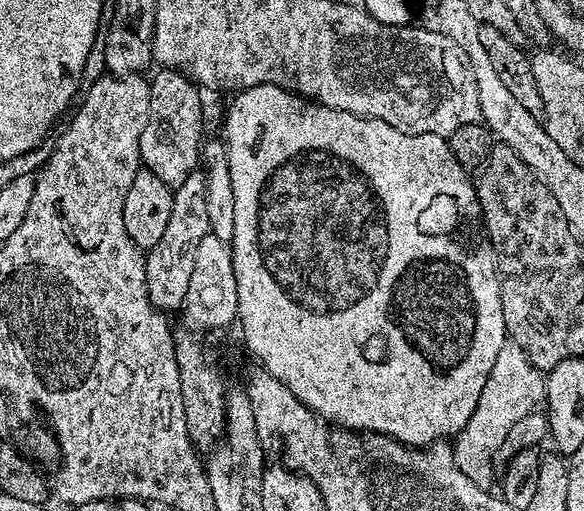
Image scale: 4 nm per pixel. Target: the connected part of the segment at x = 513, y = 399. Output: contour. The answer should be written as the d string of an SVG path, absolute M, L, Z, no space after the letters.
M511 344L503 346L494 360L494 368L490 368L490 376L486 380L486 388L482 388L482 396L478 396L478 404L474 408L474 416L470 416L470 420L466 420L466 428L462 428L462 432L457 434L454 439L456 463L460 471L465 476L470 476L470 480L474 484L478 484L478 488L491 491L494 486L494 478L492 482L492 466L494 467L496 462L498 448L502 448L502 440L506 440L510 427L518 420L522 420L522 416L526 416L532 410L537 409L544 401L545 375L526 356L526 352L522 352L522 348Z

